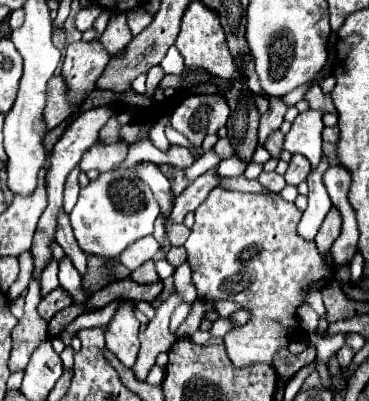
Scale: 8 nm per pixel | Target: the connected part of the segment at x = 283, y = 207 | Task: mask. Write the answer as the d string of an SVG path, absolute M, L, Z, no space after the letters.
M215 187L209 193L207 201L203 201L195 211L195 225L191 227L191 235L185 241L185 249L199 299L235 301L249 313L249 321L245 325L237 327L235 331L223 337L227 357L237 369L249 367L253 363L273 365L273 355L279 349L287 347L293 339L301 337L297 309L305 305L305 299L311 291L323 289L333 277L333 255L321 255L315 241L303 241L299 237L299 217L301 211L295 207L295 203L285 201L279 193L239 193L225 191L221 187Z

